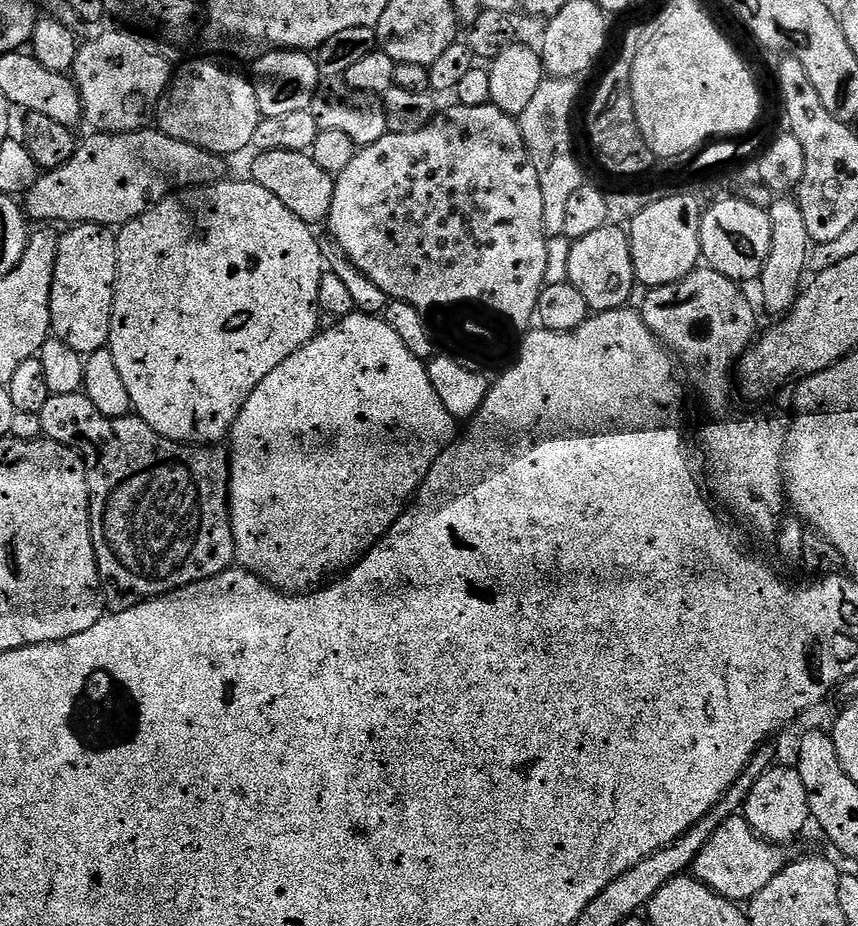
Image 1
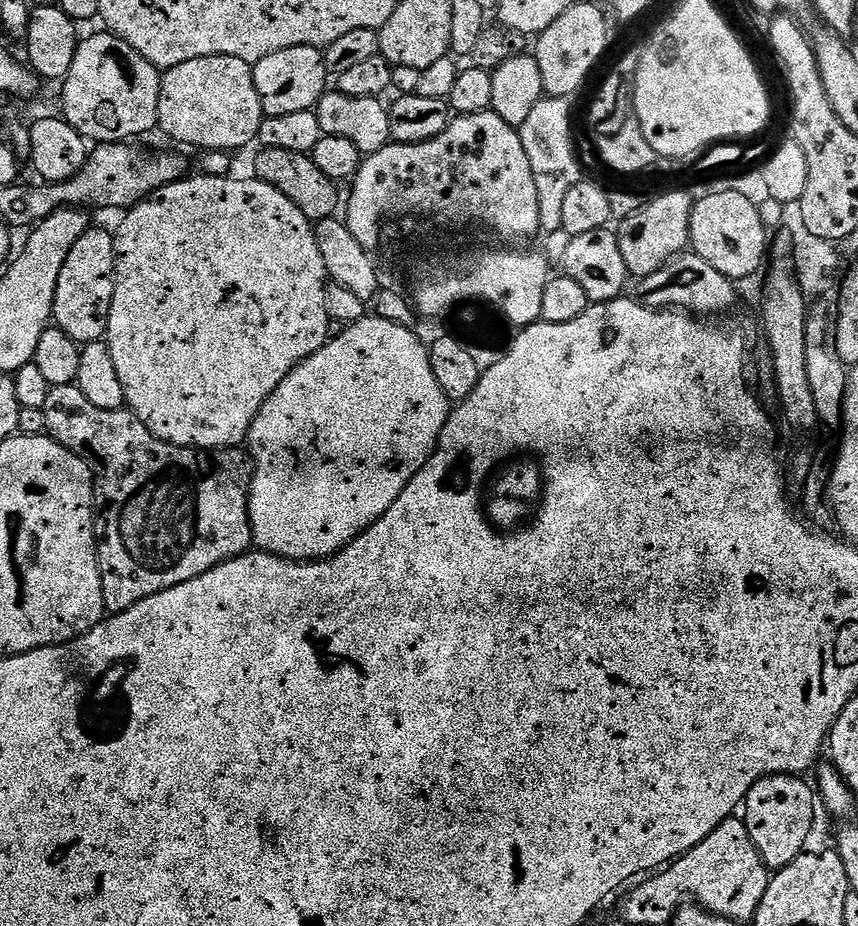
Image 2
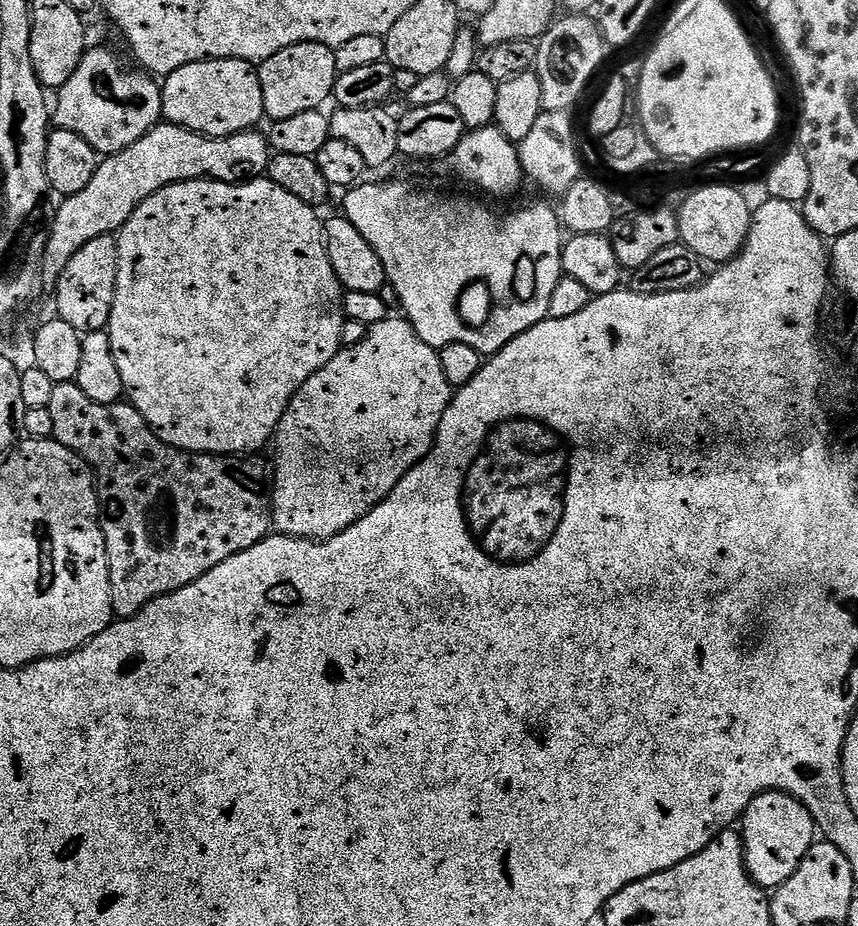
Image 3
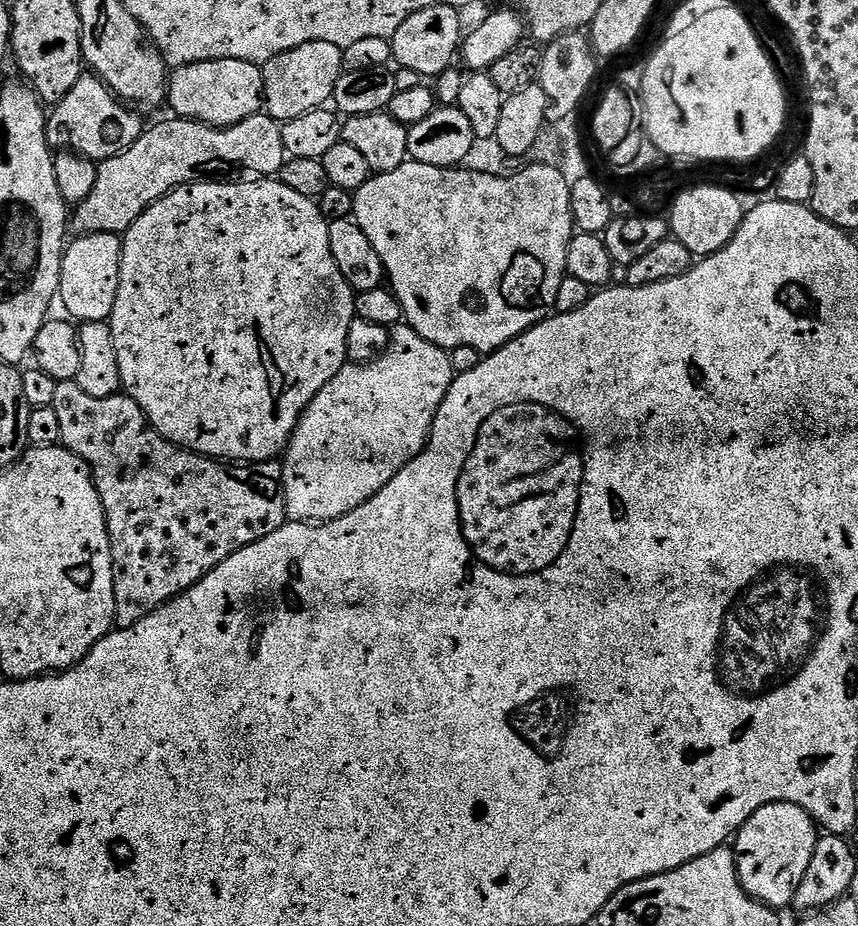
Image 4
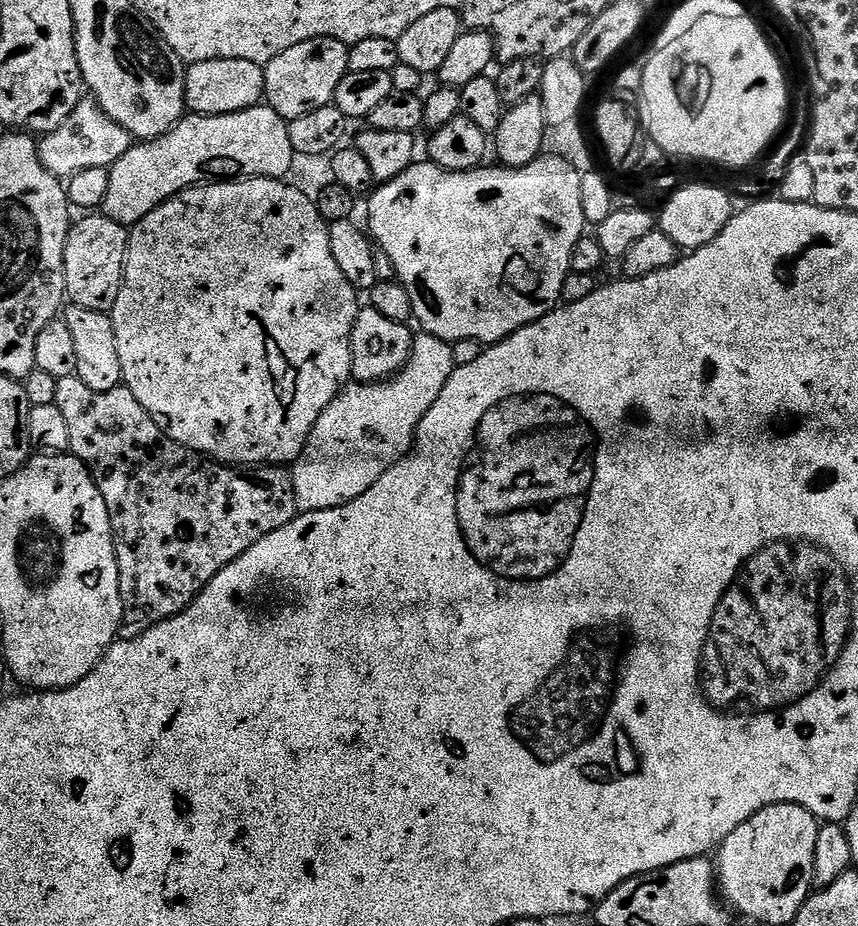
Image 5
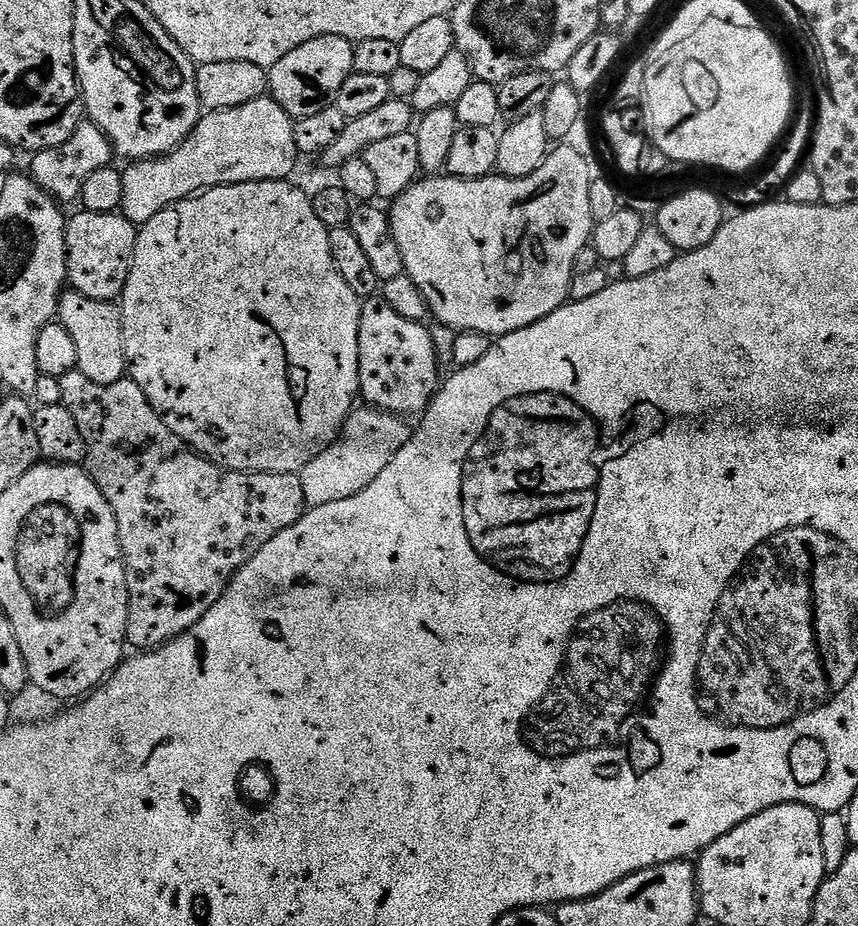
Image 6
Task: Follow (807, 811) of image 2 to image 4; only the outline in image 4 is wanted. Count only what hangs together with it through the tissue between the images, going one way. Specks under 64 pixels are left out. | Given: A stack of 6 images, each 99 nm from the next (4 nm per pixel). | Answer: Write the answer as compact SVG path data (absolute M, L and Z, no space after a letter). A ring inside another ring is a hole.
M778 802L762 806L734 837L736 869L742 886L760 903L773 910L784 910L795 901L798 886L806 878L817 839L816 821L796 804Z

